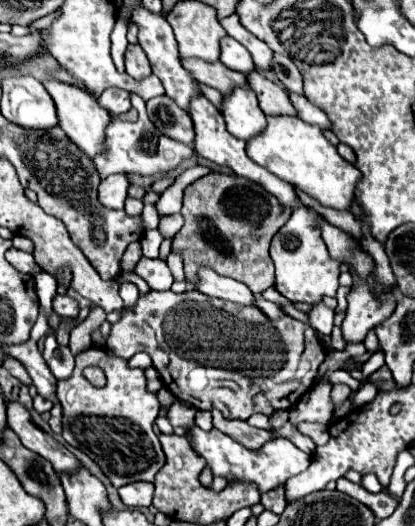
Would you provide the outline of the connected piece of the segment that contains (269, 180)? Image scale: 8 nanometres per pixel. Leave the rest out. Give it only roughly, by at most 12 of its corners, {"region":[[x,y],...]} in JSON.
{"region":[[205,96],[187,114],[199,156],[267,188],[285,208],[303,206],[291,184],[259,168]]}

